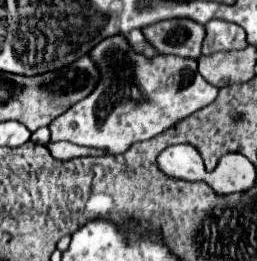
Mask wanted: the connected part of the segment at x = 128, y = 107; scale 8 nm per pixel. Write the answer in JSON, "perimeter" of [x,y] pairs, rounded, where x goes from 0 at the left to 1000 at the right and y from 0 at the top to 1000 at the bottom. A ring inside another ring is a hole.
{"perimeter":[[[444,134],[444,142],[389,157],[350,195],[350,211],[381,249],[397,303],[389,303],[381,333],[366,341],[366,356],[350,356],[335,379],[319,379],[311,395],[296,395],[249,441],[218,448],[195,471],[202,540],[272,540],[272,548],[327,556],[327,563],[405,571],[412,594],[490,586],[506,571],[506,556],[521,556],[529,540],[576,540],[576,533],[607,525],[615,510],[638,510],[654,487],[677,487],[685,471],[716,464],[747,433],[817,402],[848,364],[852,341],[809,318],[770,280],[755,226],[638,218],[638,211],[568,226],[560,211],[529,203],[475,134]]]}

